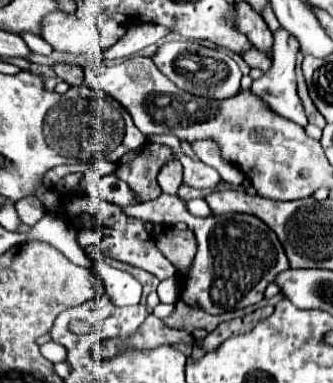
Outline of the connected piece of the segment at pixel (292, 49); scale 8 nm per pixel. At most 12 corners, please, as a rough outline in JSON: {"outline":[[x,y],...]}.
{"outline":[[283,27],[273,63],[251,89],[275,113],[307,125],[297,95],[301,45]]}

